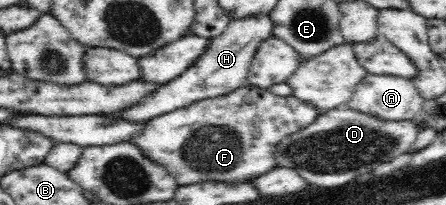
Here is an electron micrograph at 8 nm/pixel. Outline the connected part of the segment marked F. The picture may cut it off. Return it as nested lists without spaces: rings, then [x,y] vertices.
[[[246,85],[237,88],[233,93],[211,99],[204,99],[186,108],[179,108],[174,112],[162,114],[152,118],[144,130],[134,136],[128,143],[132,143],[152,162],[164,166],[180,186],[196,184],[196,182],[246,182],[258,178],[276,168],[274,158],[277,146],[291,134],[306,128],[316,120],[319,112],[314,105],[301,101],[292,95],[278,96],[268,89]]]

